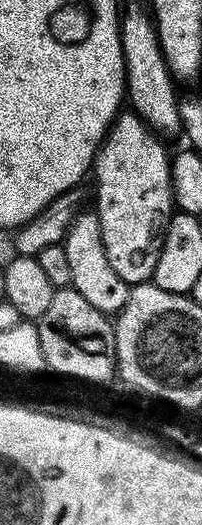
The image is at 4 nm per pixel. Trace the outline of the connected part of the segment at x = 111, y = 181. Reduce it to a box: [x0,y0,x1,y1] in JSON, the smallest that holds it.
[92,113,176,284]

